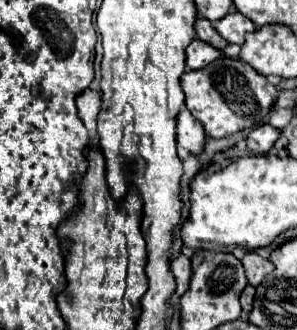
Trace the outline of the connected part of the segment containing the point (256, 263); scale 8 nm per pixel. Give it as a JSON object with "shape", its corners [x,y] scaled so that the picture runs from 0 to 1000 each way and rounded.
{"shape":[[[822,764],[815,806],[822,806],[828,842],[835,842],[835,855],[848,867],[869,867],[923,818],[916,794],[896,788],[896,782],[882,782],[882,776],[869,776],[862,764]]]}

